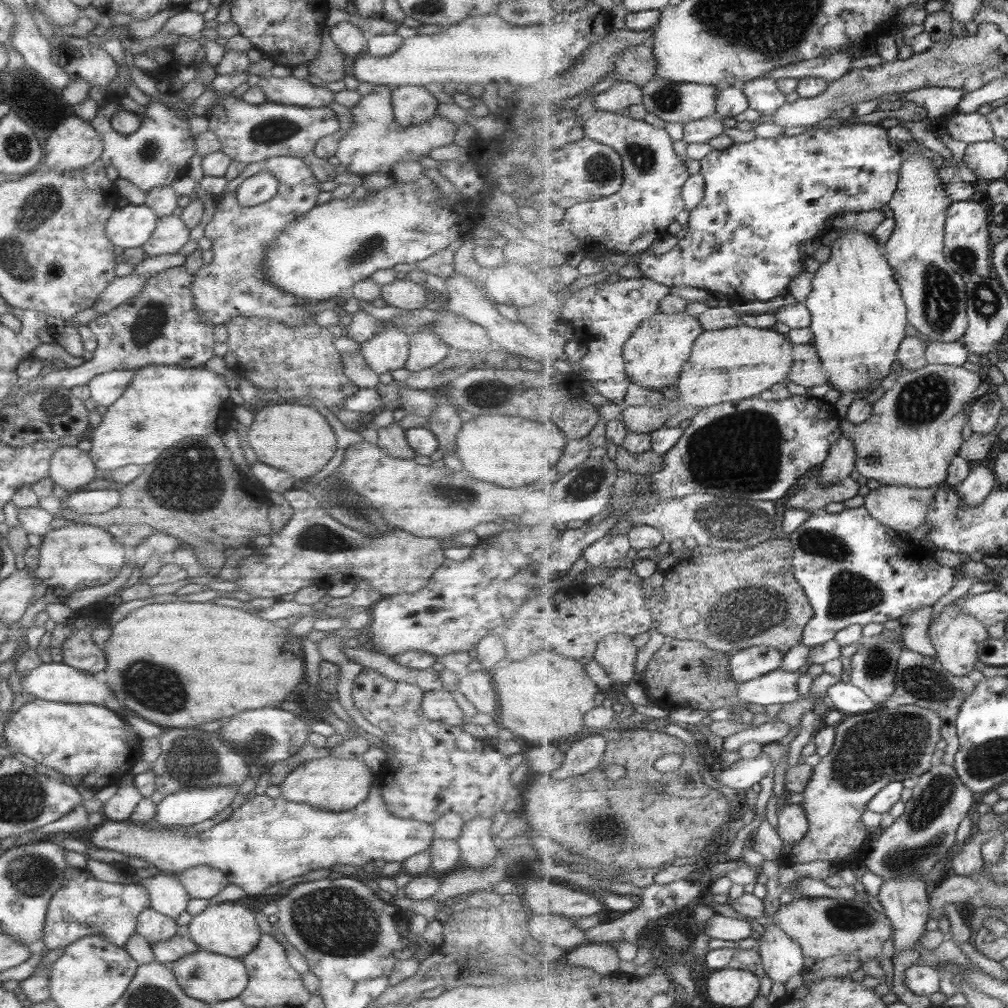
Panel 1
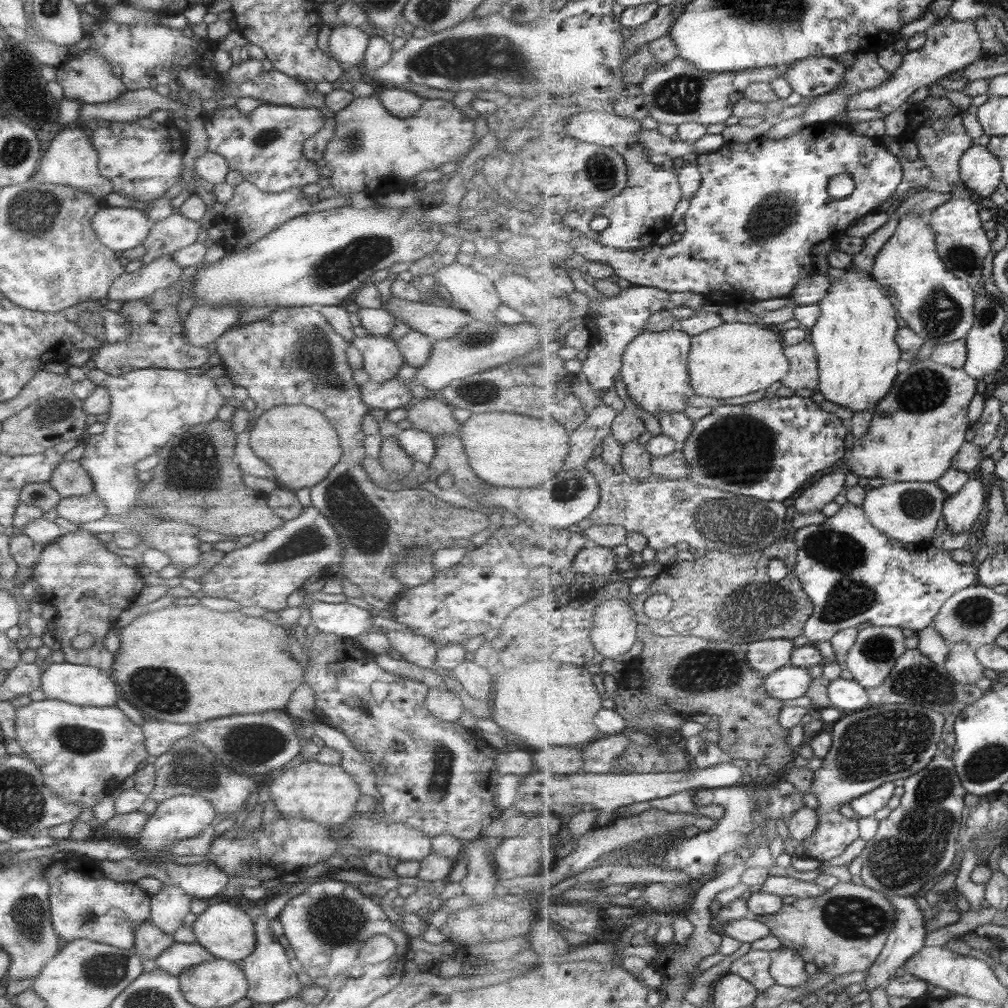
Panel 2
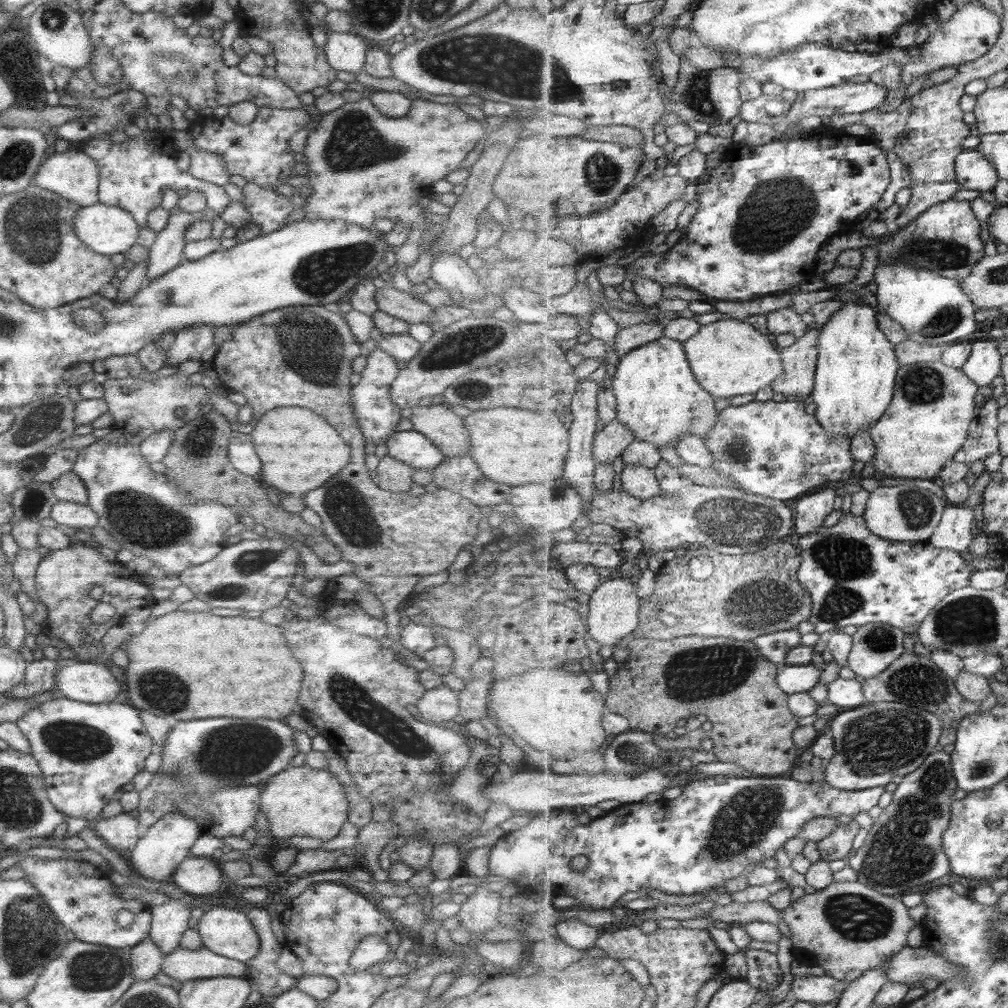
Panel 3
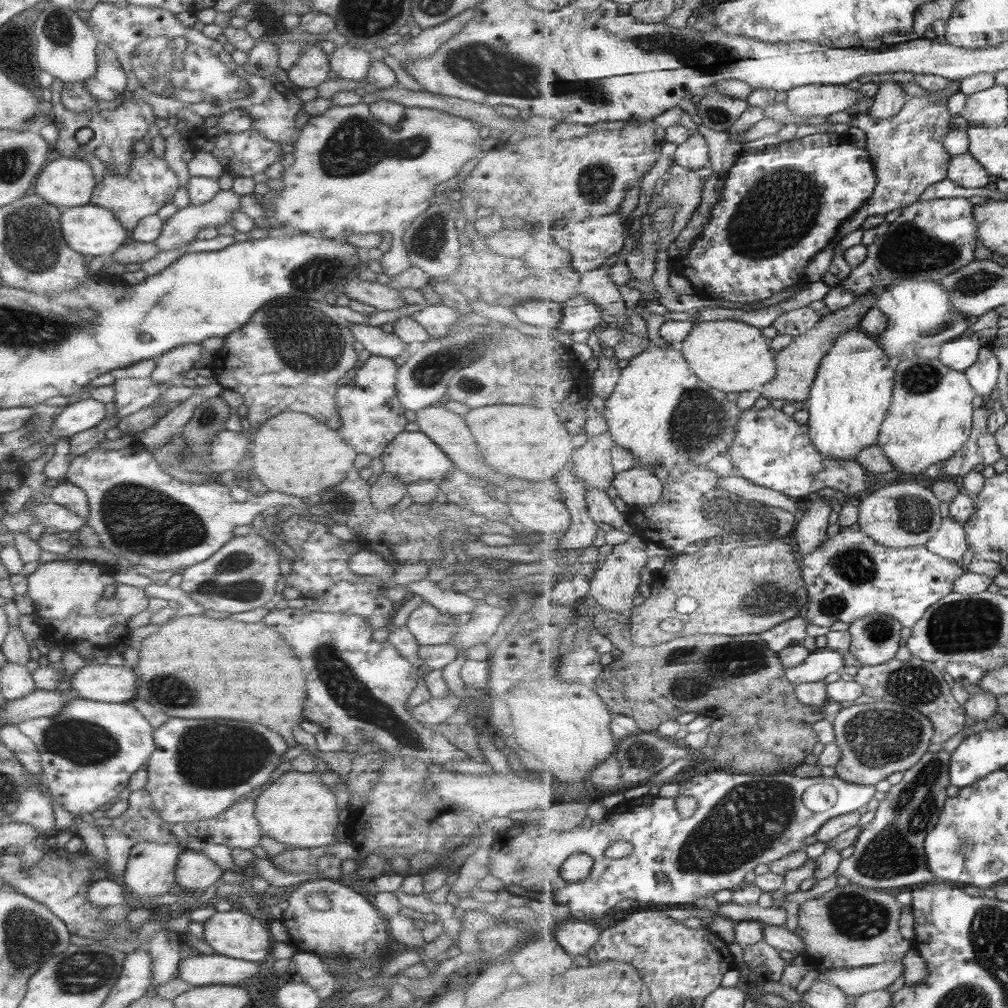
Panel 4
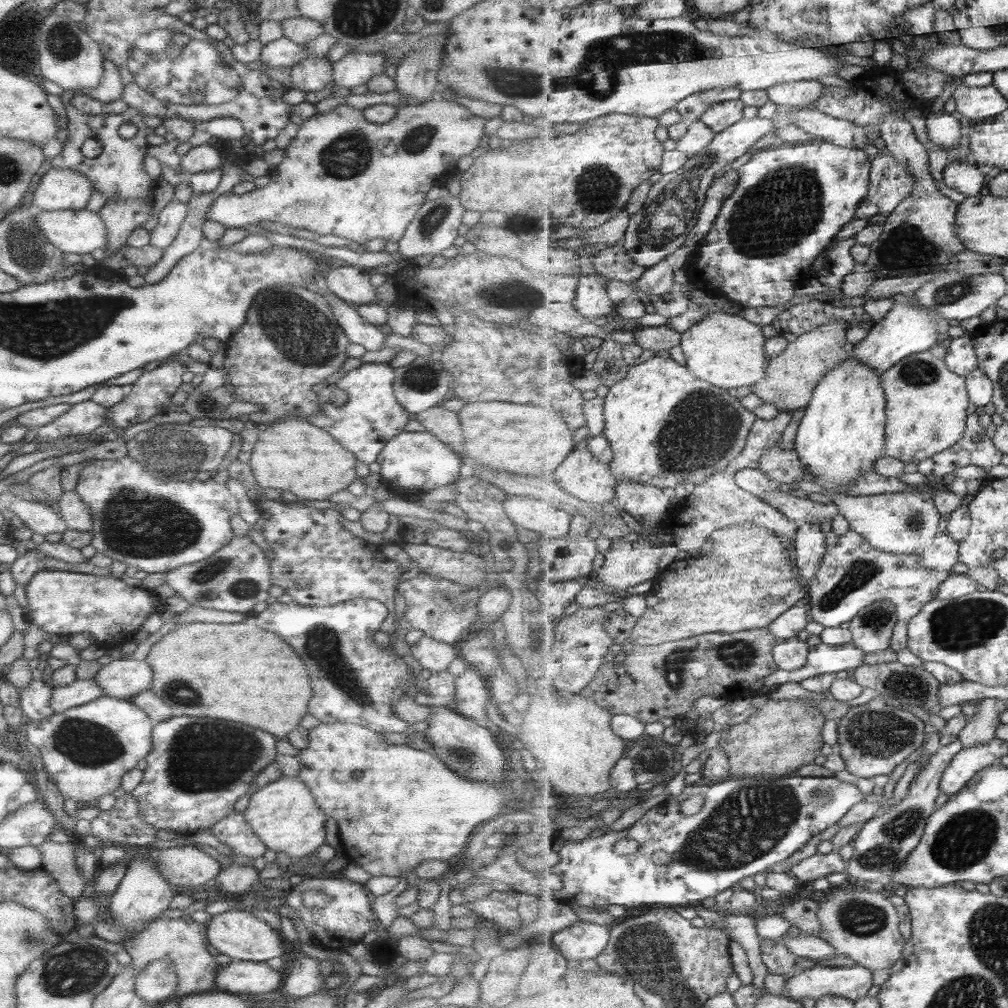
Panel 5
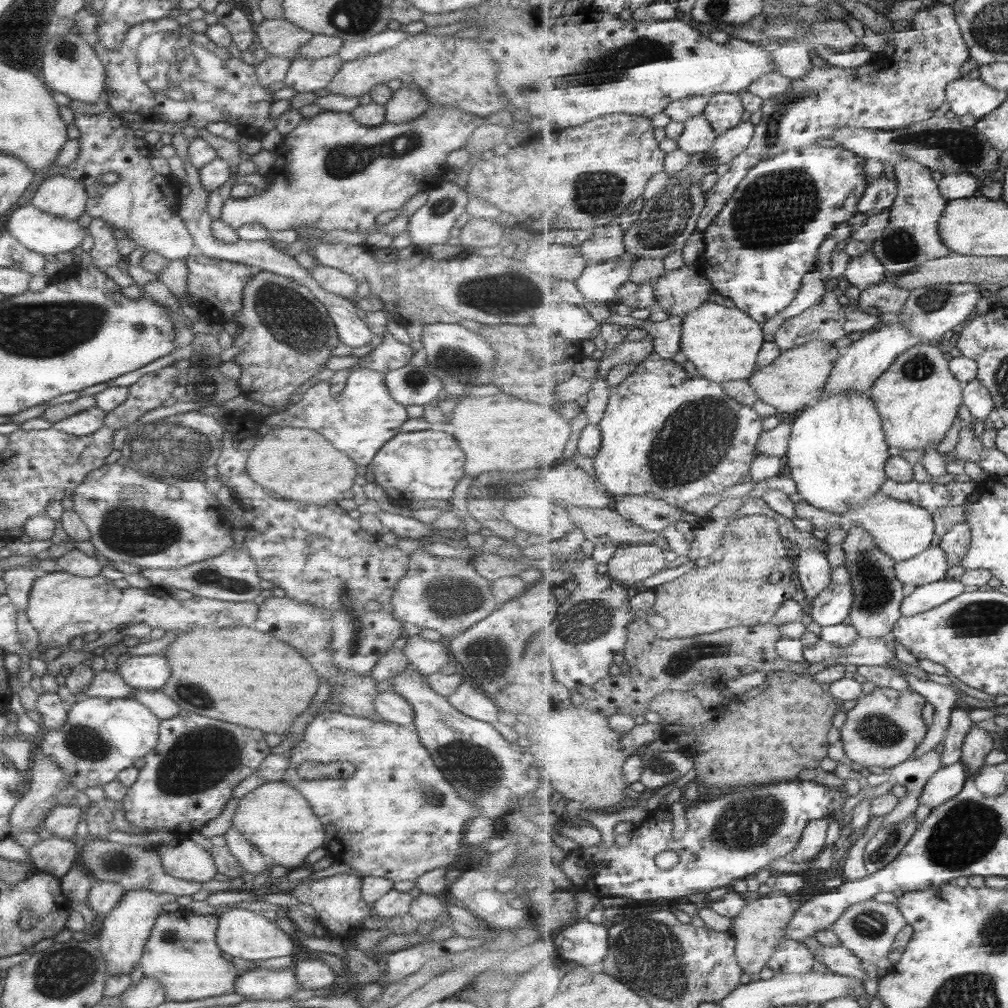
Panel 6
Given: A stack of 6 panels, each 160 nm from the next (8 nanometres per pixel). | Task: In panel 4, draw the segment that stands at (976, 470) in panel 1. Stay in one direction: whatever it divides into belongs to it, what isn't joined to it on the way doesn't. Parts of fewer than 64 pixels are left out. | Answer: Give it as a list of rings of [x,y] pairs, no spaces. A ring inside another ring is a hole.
[[[947,516],[935,536],[926,544],[931,552],[947,560],[961,562],[965,552],[970,550],[967,531],[963,524],[959,524],[952,516]]]

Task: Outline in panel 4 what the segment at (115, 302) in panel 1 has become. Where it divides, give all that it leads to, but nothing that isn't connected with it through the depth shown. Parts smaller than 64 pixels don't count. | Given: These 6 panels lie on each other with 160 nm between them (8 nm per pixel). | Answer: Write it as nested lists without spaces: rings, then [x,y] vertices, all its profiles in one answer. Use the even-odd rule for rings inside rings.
[[[219,189],[211,200],[198,205],[186,205],[163,223],[159,237],[153,241],[157,252],[169,252],[185,242],[192,242],[199,230],[225,226],[231,215],[240,210],[240,196],[229,189]]]

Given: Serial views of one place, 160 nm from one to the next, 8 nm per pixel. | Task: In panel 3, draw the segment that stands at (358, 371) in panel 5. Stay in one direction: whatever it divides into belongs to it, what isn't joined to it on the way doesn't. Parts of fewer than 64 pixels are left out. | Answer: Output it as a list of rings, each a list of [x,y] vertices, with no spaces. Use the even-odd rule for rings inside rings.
[[[376,346],[365,360],[367,362],[360,373],[359,381],[350,388],[350,403],[355,422],[364,440],[377,445],[396,431],[397,423],[401,418],[400,408],[389,400],[388,395],[391,381],[396,377],[398,369],[396,361]]]

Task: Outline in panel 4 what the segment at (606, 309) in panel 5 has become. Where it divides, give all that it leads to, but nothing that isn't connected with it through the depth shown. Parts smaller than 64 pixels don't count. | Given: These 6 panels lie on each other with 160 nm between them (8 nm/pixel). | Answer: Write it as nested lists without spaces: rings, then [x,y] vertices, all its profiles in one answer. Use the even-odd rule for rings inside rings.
[[[577,296],[577,298],[571,298],[565,304],[561,326],[553,334],[587,333],[593,329],[600,329],[605,324],[606,318],[602,308],[597,304],[593,304],[585,296]]]

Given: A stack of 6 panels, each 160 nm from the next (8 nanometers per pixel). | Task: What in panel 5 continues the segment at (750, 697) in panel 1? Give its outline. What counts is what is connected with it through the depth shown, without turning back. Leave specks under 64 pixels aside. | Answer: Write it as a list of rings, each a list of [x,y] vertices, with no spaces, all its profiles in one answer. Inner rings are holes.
[[[821,642],[810,647],[808,661],[799,670],[777,669],[777,672],[766,676],[762,684],[757,683],[757,693],[764,693],[765,689],[772,688],[785,682],[798,682],[824,674],[833,674],[859,668],[865,662],[865,651],[851,642],[843,646],[831,646]]]

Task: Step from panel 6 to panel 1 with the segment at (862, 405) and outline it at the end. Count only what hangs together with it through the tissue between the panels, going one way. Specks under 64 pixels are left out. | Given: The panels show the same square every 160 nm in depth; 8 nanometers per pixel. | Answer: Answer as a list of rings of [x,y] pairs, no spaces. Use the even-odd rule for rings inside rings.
[[[841,231],[837,240],[831,244],[831,259],[827,263],[820,264],[819,269],[815,272],[815,279],[813,279],[813,291],[809,299],[805,300],[805,305],[811,311],[812,323],[811,330],[814,332],[815,340],[813,344],[817,348],[819,357],[822,358],[824,368],[830,374],[830,383],[833,388],[839,392],[856,392],[860,394],[864,392],[864,389],[873,386],[873,383],[878,380],[887,378],[891,371],[893,371],[893,364],[895,360],[898,360],[898,351],[900,344],[906,339],[905,328],[909,326],[908,312],[906,301],[903,299],[902,286],[896,277],[896,272],[891,267],[891,262],[887,261],[887,252],[885,251],[885,245],[881,245],[873,234],[863,233],[859,231]]]

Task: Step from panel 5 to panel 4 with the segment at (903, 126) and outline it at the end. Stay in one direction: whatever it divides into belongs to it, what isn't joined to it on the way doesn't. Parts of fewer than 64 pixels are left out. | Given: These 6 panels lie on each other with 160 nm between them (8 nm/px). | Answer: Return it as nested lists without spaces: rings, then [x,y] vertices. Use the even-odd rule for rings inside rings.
[[[885,81],[879,83],[873,106],[869,111],[877,120],[895,118],[909,98],[898,82]],[[919,199],[902,209],[890,230],[868,247],[867,260],[851,271],[841,287],[861,296],[873,286],[889,288],[905,280],[940,282],[974,262],[977,246],[978,224],[974,204],[969,199]]]

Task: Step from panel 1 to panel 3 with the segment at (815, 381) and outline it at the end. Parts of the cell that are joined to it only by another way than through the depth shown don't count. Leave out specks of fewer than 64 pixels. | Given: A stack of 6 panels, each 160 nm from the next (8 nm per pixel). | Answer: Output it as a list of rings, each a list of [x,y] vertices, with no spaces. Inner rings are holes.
[[[816,326],[789,348],[782,348],[785,372],[770,384],[777,397],[808,396],[814,391],[818,367],[819,337],[821,328]]]

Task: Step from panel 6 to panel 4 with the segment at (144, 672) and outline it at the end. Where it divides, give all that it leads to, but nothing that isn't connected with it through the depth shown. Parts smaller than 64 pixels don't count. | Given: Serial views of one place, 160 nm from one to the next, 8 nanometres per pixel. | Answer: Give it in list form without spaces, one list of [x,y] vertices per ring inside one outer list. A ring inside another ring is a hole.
[[[92,661],[69,678],[70,691],[78,698],[121,704],[134,697],[137,675],[127,664],[115,666],[106,665],[103,661]]]

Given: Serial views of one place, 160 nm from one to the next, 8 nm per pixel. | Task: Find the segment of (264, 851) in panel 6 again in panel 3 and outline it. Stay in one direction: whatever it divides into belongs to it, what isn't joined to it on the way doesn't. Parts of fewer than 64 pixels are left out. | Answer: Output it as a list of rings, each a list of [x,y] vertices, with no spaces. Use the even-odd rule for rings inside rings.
[[[289,765],[286,770],[269,778],[269,782],[259,793],[258,810],[261,810],[267,819],[267,824],[269,824],[267,834],[272,841],[285,843],[291,837],[300,836],[321,840],[322,843],[325,843],[337,836],[341,824],[346,821],[348,802],[344,797],[337,776],[331,775],[324,769],[309,769],[305,766],[292,767]]]

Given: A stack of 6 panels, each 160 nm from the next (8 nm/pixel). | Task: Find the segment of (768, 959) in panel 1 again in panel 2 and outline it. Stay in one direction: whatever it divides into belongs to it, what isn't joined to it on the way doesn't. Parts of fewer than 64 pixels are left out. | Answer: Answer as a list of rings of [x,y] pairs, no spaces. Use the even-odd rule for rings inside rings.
[[[781,944],[773,952],[773,958],[771,974],[775,977],[776,984],[795,989],[803,987],[809,981],[810,974],[805,970],[806,960],[798,950]]]

